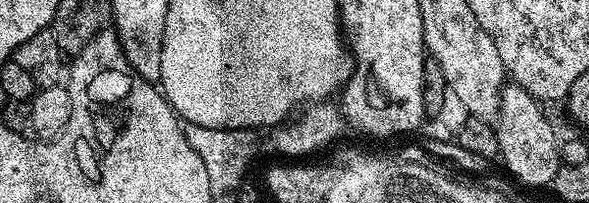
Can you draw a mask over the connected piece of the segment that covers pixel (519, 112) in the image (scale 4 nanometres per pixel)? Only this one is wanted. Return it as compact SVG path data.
M514 84L504 85L500 92L500 110L497 119L496 139L503 166L523 186L547 186L554 183L561 165L560 139L555 139L551 122L543 115L544 107L525 88Z

